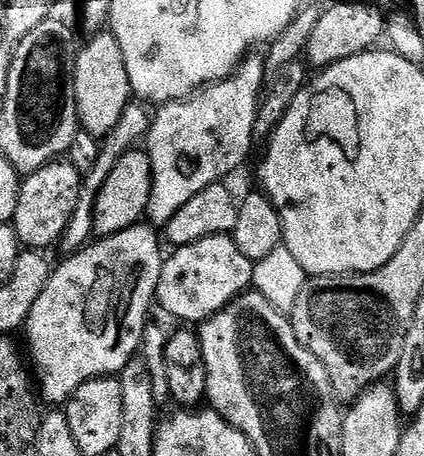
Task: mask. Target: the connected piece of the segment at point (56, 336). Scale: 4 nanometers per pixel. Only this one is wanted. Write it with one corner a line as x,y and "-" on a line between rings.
140,222
129,230
104,236
78,249
63,265
51,273
41,298
33,302
25,325
30,363
39,371
37,388
48,405
63,406
87,380
99,376
119,374
131,360
136,359
143,342
143,329
149,323
147,311
155,300
155,291
161,278
165,252
159,249
161,236
150,223

